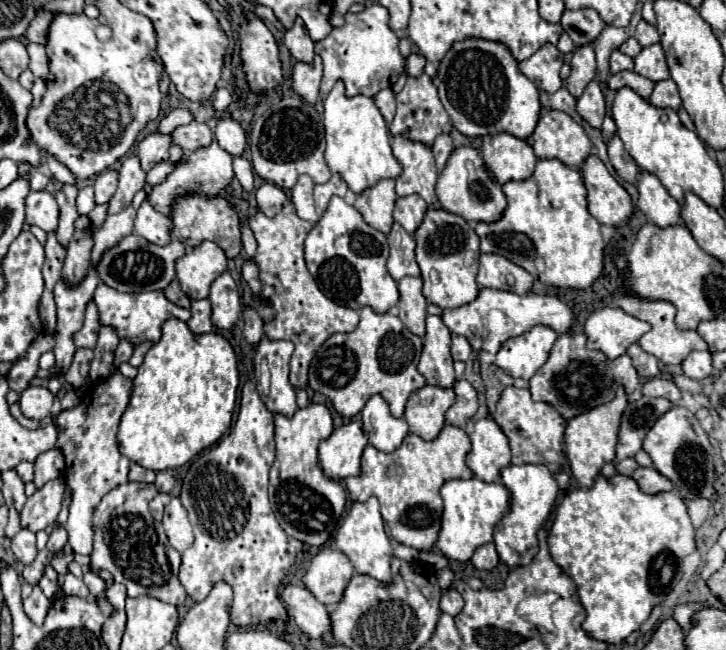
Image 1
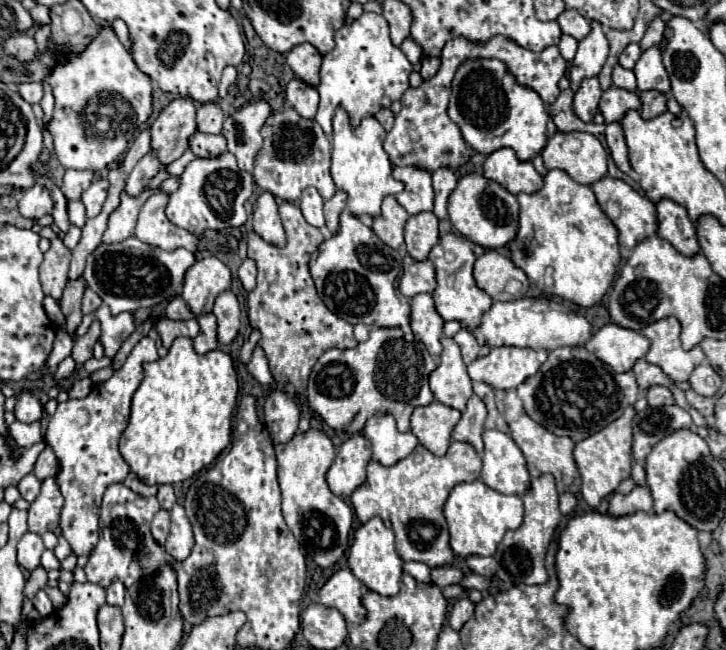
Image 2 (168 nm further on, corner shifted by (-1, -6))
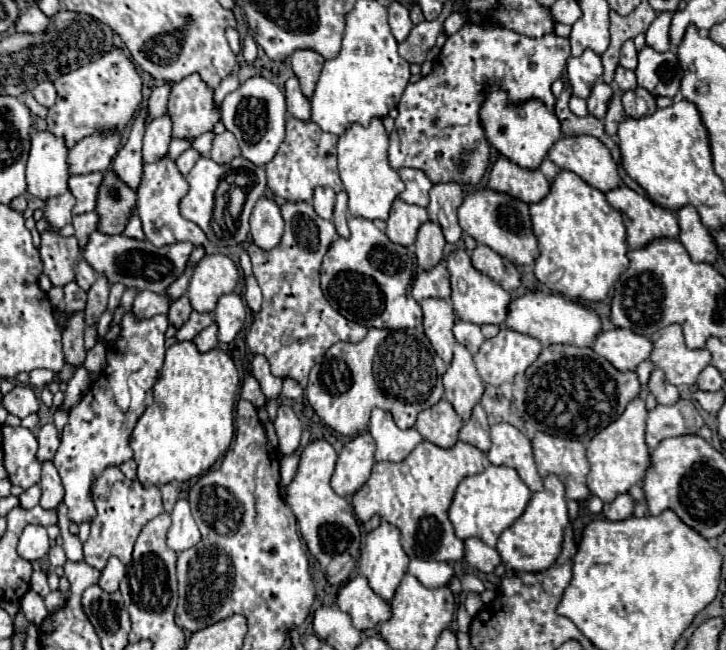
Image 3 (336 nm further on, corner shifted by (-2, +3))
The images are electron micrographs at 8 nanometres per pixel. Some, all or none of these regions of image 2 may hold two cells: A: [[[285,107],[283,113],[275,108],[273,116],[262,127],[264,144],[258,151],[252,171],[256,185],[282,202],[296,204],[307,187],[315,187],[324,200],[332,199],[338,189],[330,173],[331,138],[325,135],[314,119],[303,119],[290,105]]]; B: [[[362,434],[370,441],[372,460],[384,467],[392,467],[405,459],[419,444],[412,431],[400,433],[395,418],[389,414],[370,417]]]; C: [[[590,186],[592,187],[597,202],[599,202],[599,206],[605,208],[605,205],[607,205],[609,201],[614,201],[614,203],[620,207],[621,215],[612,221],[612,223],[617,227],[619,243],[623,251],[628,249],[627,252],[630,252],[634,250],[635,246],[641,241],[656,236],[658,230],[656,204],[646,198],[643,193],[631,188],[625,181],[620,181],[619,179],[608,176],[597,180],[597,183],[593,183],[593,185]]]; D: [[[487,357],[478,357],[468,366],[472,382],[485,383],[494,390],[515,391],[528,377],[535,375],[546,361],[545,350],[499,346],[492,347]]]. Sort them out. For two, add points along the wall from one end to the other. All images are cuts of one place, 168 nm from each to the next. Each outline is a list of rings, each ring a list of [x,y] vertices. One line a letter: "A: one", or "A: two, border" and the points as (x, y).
A: one
B: one
C: one
D: one

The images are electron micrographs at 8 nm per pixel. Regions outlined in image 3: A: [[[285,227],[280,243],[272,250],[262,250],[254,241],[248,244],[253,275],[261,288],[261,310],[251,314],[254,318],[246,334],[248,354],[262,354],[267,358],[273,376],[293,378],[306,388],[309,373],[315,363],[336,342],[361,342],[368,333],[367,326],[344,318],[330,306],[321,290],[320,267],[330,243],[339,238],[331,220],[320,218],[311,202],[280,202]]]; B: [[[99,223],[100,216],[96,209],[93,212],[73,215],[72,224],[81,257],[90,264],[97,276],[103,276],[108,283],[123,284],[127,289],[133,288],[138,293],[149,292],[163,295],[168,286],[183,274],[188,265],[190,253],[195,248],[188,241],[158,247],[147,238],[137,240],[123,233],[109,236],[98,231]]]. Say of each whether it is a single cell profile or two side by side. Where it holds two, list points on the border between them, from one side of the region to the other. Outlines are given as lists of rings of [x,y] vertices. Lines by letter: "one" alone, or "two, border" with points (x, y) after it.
A: one
B: two, border (97, 231), (94, 231), (89, 236), (83, 251)

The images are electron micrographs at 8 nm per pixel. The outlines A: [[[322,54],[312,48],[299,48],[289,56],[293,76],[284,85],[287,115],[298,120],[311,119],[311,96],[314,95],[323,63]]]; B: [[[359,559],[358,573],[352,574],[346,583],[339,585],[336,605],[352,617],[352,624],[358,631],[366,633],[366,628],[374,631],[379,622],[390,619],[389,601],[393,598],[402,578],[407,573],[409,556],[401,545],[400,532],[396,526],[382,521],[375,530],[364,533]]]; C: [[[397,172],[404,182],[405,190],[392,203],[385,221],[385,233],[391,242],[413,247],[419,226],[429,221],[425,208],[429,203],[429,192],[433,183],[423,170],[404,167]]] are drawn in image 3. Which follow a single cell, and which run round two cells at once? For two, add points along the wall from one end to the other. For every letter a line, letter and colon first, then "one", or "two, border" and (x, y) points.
A: two, border (293, 75), (297, 77), (301, 91), (310, 98)
B: two, border (356, 573), (360, 574), (380, 596), (388, 601)
C: two, border (399, 196), (409, 203), (414, 203), (424, 208)

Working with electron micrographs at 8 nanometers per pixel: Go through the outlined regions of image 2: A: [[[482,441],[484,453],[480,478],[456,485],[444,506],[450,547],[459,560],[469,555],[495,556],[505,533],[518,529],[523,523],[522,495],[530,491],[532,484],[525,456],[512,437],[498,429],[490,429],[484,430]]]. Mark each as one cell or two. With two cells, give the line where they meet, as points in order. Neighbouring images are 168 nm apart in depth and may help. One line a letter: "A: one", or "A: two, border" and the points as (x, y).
A: two, border (480, 477), (486, 484), (500, 492), (514, 493), (521, 496)

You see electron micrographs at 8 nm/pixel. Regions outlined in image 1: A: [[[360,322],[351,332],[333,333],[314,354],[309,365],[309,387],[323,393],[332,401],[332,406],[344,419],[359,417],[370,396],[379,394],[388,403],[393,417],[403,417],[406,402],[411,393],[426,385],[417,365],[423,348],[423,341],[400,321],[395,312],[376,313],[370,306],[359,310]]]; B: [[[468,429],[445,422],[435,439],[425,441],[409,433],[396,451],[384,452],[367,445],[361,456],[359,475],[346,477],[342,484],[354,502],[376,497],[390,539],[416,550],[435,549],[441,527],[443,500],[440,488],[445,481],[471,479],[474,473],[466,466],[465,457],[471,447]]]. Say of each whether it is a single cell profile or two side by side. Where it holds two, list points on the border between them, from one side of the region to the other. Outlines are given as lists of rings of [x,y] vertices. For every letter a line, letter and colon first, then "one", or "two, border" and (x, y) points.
A: one
B: one

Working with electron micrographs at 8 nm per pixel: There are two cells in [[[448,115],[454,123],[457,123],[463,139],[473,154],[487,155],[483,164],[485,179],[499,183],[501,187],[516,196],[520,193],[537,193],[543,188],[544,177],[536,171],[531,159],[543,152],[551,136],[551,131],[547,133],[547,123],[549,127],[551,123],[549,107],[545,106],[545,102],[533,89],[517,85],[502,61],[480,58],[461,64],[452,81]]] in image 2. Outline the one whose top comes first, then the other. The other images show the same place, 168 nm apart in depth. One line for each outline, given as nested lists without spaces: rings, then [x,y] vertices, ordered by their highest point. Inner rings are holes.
[[[474,59],[457,68],[450,90],[448,115],[457,123],[470,150],[477,155],[484,153],[489,156],[494,151],[508,148],[515,151],[517,159],[531,162],[533,157],[543,152],[551,136],[551,131],[547,133],[547,123],[549,127],[551,123],[549,107],[545,106],[545,102],[533,89],[517,85],[513,75],[498,59]]]
[[[502,148],[487,156],[483,164],[484,177],[496,182],[509,193],[533,194],[543,188],[544,177],[533,163],[517,159],[513,149]]]

